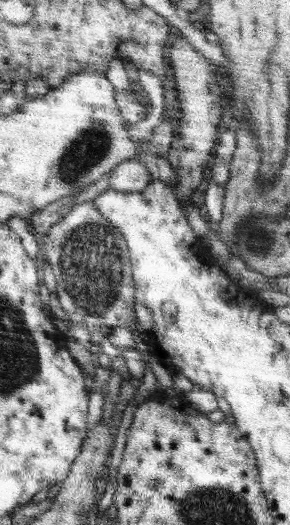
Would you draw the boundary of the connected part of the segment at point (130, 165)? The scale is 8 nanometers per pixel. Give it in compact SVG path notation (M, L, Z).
M135 159L123 161L109 174L109 188L124 193L141 191L153 179L147 167Z

